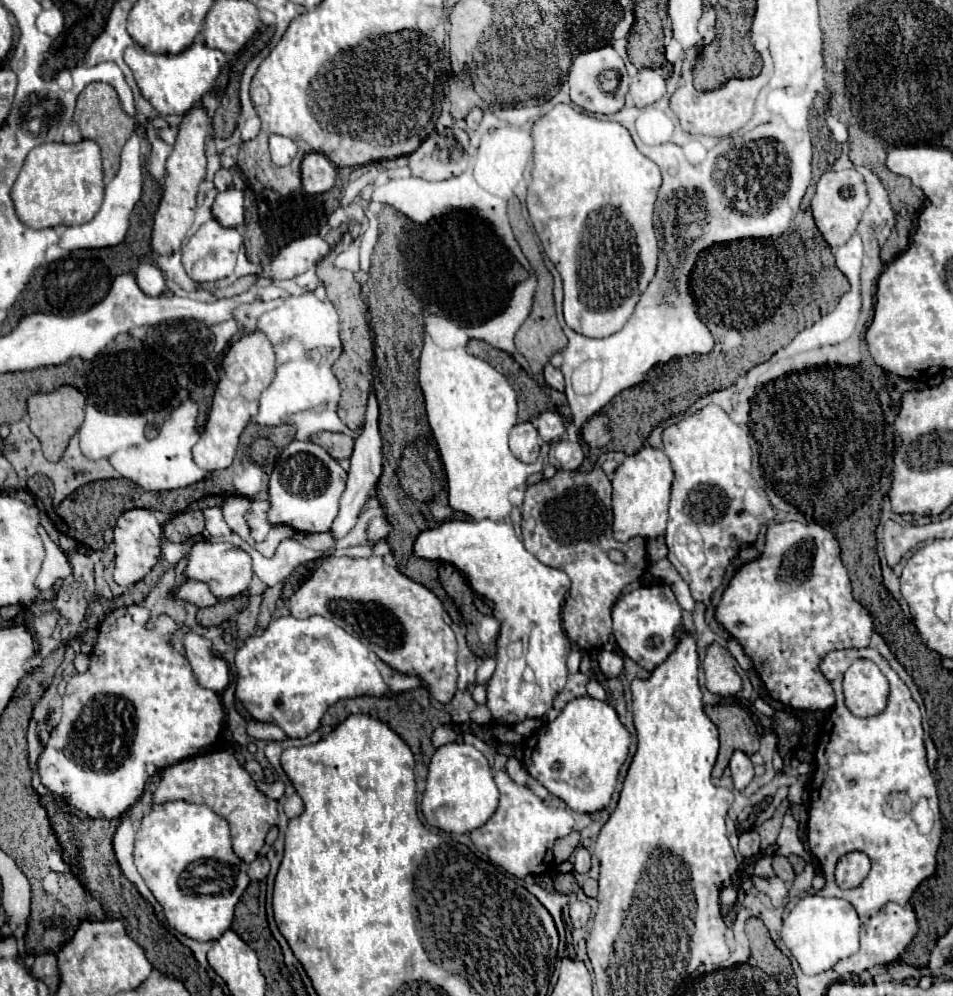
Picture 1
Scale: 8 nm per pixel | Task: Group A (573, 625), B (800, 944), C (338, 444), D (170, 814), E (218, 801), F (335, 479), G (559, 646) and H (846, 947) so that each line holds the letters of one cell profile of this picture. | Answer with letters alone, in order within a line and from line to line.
A
B H
C
D
E
F
G

